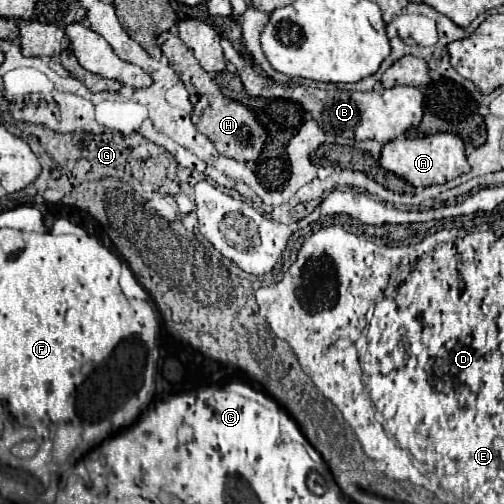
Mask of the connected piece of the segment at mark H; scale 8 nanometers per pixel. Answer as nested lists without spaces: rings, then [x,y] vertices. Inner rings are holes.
[[[171,31],[161,33],[157,41],[163,49],[163,55],[171,61],[171,67],[179,69],[181,81],[187,85],[193,85],[197,91],[197,95],[189,93],[193,107],[195,107],[193,109],[195,127],[215,143],[215,147],[221,155],[231,157],[235,161],[257,161],[261,151],[265,149],[267,131],[257,123],[253,113],[245,105],[241,105],[241,103],[237,103],[237,101],[233,101],[221,93],[215,79],[209,77],[209,73],[205,69],[201,69],[199,61],[193,57],[193,51],[175,33],[171,33]]]

